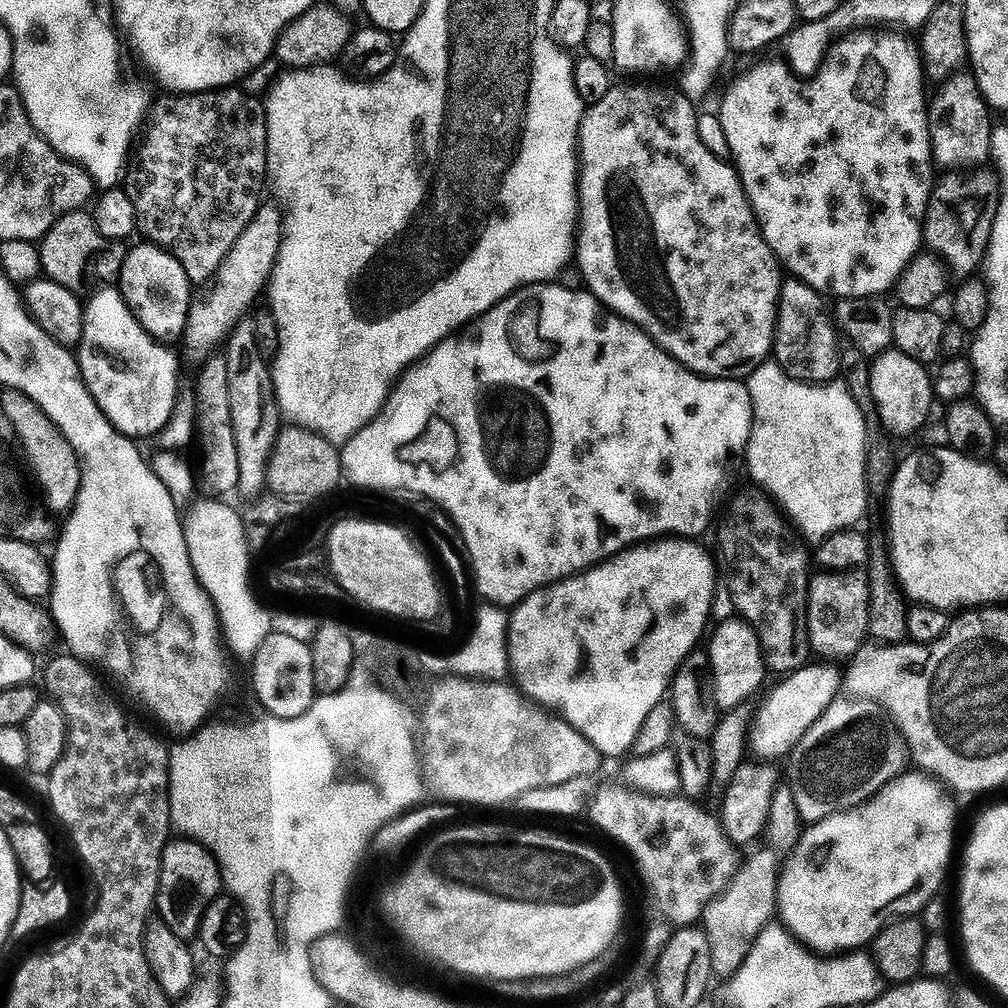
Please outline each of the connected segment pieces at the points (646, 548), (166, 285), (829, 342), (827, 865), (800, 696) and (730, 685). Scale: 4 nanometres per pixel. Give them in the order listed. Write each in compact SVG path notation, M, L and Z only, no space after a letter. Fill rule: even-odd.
M664 538L657 542L633 546L619 556L613 556L611 560L589 568L583 575L574 576L571 580L561 580L550 588L541 588L532 596L521 600L515 605L513 612L516 613L511 613L508 625L508 658L510 672L513 677L516 675L515 683L519 691L541 708L558 714L571 728L577 728L600 751L601 757L627 757L632 752L632 743L638 738L642 722L646 722L646 714L650 714L650 710L654 710L654 706L658 706L665 699L676 673L681 671L683 664L680 663L695 650L696 643L708 624L708 616L710 620L713 615L714 601L718 595L716 568L712 565L711 558L696 544L699 543L692 538Z
M141 243L141 248L132 248L120 271L118 291L128 304L128 309L151 336L161 342L173 342L185 335L189 316L194 309L192 291L194 285L186 270L170 253L154 244Z
M788 278L780 290L780 307L776 317L776 342L774 360L791 380L801 380L804 384L827 384L842 372L842 348L836 345L838 329L830 315L830 308L824 305L825 297L802 280Z
M905 774L895 783L884 788L867 804L853 812L844 812L841 816L831 816L821 824L813 824L801 835L800 843L790 852L788 865L783 865L779 873L779 888L776 894L778 916L783 927L791 933L805 948L816 954L844 954L849 950L860 950L871 945L882 929L896 923L897 920L915 917L923 913L924 908L937 895L940 883L944 880L944 871L952 860L952 839L956 836L956 808L952 805L953 797L939 783L924 774Z
M807 665L785 677L767 698L756 718L753 717L749 737L749 749L762 760L776 760L795 751L797 742L820 720L822 714L839 697L840 686L824 669Z
M729 618L719 627L712 636L712 645L708 648L708 656L712 659L713 684L710 684L710 688L714 693L715 707L731 710L746 705L747 700L763 686L764 676L766 677L764 654L760 650L756 631L743 619Z

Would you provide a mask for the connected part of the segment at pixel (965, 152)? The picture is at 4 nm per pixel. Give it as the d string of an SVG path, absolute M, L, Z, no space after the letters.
M956 74L941 87L936 101L931 101L928 110L928 129L932 139L932 158L937 169L974 168L989 163L992 155L993 109L988 107L975 75Z

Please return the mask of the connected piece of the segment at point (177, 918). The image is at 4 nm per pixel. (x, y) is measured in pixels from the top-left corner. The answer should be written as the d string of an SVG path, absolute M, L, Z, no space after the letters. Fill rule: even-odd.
M169 839L162 854L160 893L156 896L156 908L160 912L159 919L162 923L185 938L195 937L201 915L221 896L220 864L212 857L212 853L197 840Z

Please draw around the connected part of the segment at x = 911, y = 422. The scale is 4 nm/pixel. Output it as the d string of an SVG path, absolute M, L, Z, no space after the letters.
M895 350L883 352L870 364L870 390L874 394L874 402L878 406L880 423L893 437L912 436L928 420L932 412L934 397L932 394L933 377L925 365L914 362L914 358L906 358L906 354Z

